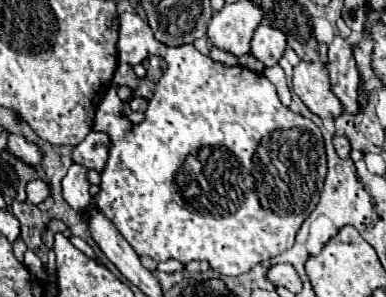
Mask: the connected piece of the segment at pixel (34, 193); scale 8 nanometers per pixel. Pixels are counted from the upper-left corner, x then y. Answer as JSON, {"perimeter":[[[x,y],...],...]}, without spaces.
{"perimeter":[[[32,180],[28,186],[26,186],[26,194],[28,194],[28,202],[32,204],[40,204],[44,201],[44,198],[50,194],[46,182],[42,180]]]}

